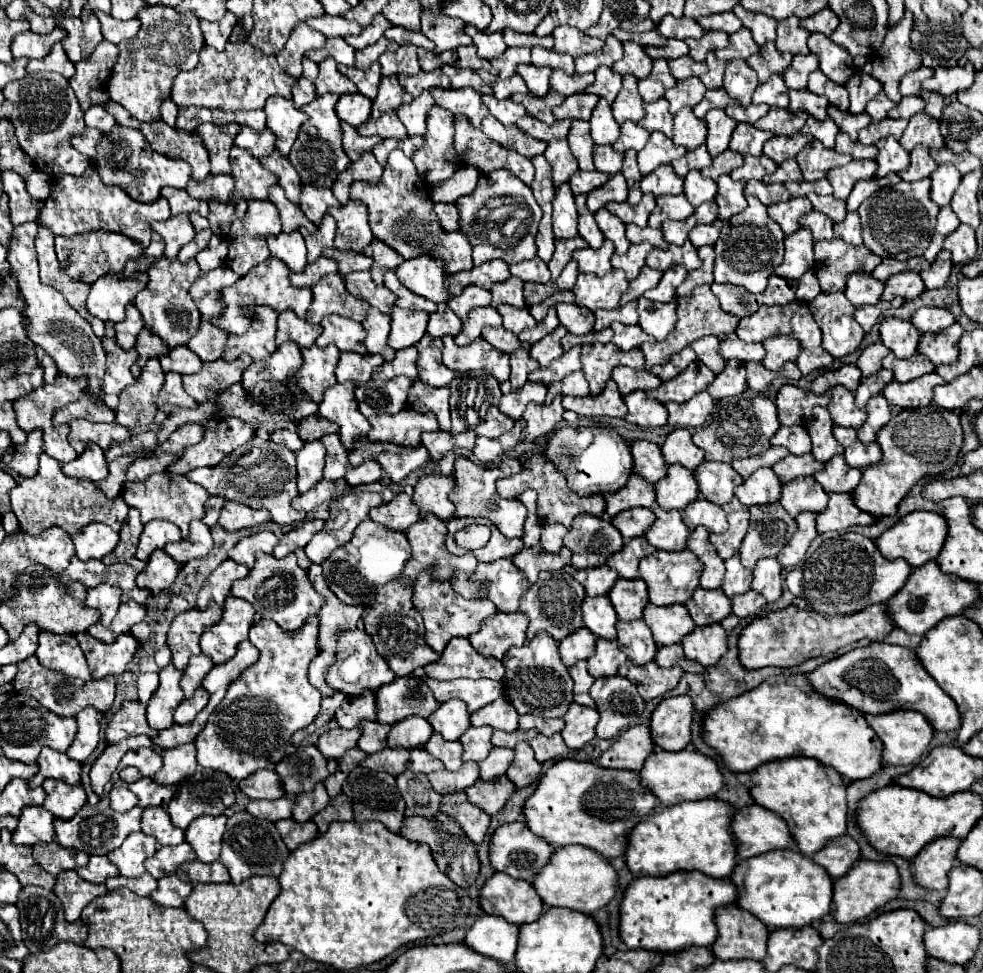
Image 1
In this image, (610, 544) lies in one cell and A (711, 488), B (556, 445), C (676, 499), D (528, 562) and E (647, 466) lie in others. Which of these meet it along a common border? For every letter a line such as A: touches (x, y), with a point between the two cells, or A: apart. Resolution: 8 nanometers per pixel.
A: apart
B: apart
C: apart
D: touches (570, 551)
E: apart

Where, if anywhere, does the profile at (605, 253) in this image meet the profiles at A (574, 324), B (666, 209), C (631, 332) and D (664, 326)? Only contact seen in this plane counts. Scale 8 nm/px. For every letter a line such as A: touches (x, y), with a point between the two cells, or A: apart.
A: apart
B: apart
C: apart
D: apart

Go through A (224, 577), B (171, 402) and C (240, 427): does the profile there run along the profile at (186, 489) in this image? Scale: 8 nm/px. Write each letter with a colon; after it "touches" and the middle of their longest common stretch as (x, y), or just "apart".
A: apart
B: apart
C: touches (176, 473)

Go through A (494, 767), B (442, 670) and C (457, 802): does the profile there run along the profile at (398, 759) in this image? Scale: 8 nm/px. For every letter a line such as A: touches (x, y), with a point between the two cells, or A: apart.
A: apart
B: apart
C: apart

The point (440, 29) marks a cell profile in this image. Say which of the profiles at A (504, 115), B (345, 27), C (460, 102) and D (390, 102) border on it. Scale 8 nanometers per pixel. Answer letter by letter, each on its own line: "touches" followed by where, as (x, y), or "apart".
A: apart
B: apart
C: apart
D: apart

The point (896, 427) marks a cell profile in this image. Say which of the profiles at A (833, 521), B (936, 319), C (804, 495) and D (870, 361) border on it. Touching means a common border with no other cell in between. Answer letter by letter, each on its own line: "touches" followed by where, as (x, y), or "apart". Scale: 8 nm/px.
A: touches (860, 508)
B: apart
C: apart
D: apart

